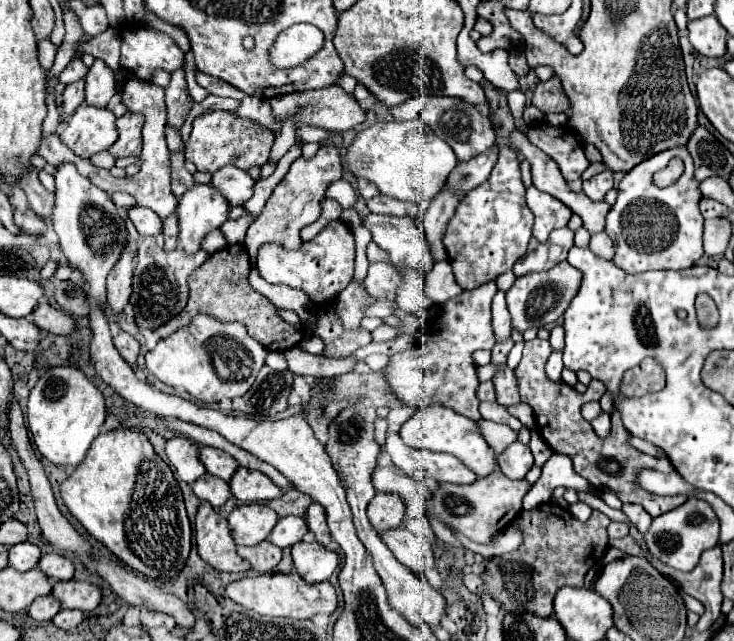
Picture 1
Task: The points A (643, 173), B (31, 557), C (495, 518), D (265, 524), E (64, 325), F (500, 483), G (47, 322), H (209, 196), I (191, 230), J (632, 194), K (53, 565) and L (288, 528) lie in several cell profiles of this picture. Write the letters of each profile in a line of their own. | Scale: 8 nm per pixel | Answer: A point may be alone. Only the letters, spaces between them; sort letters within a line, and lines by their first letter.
A J
B
C F
D
E G
H I
K
L

